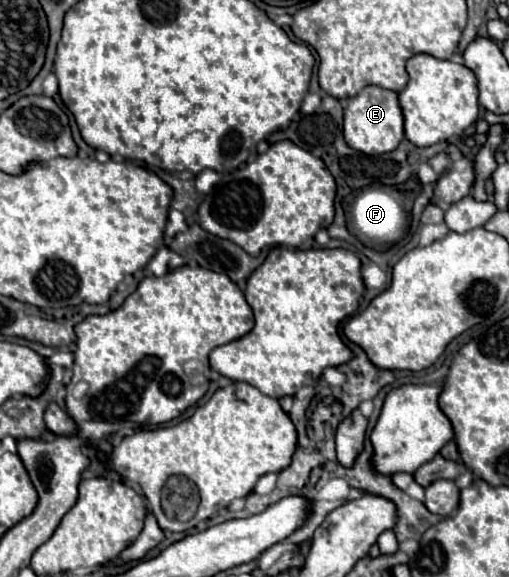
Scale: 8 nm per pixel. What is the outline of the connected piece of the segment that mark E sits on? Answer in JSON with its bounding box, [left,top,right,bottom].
[344,86,404,156]

